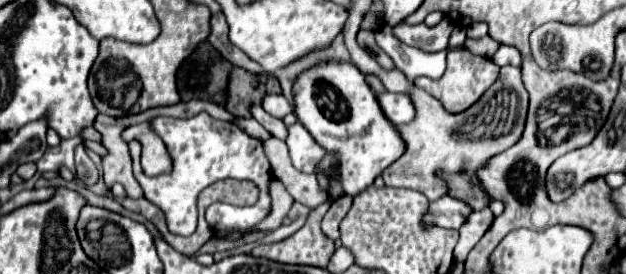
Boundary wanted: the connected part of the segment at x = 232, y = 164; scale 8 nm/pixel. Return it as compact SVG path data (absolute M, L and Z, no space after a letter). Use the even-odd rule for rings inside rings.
M199 113L191 119L171 119L171 117L157 117L155 119L155 131L163 139L171 159L173 159L173 171L169 175L157 175L147 177L141 169L139 157L141 157L141 145L139 141L131 141L129 149L133 155L133 175L139 181L143 195L147 201L155 203L167 219L167 227L175 235L191 235L197 225L197 195L209 187L211 183L227 177L237 177L239 181L251 181L259 187L259 199L251 207L231 207L231 205L219 205L215 215L207 213L207 223L213 229L239 229L245 231L265 219L269 215L271 199L269 199L269 181L271 181L271 165L263 153L261 141L249 137L245 131L241 131L235 123L217 121L207 113Z

